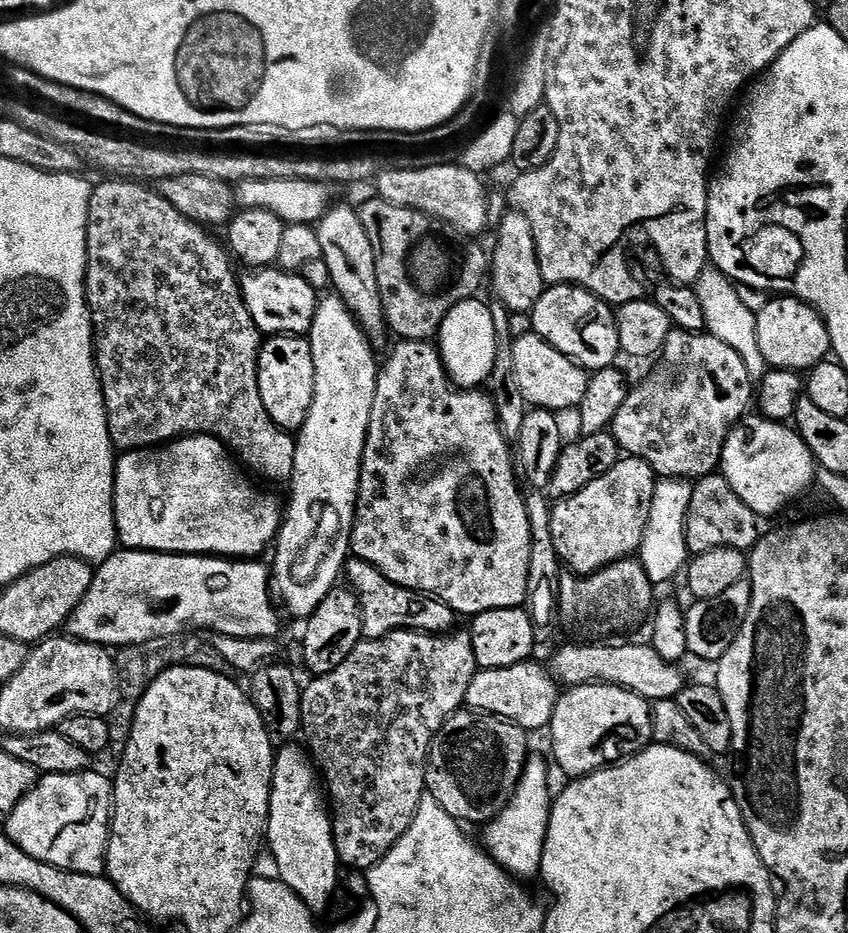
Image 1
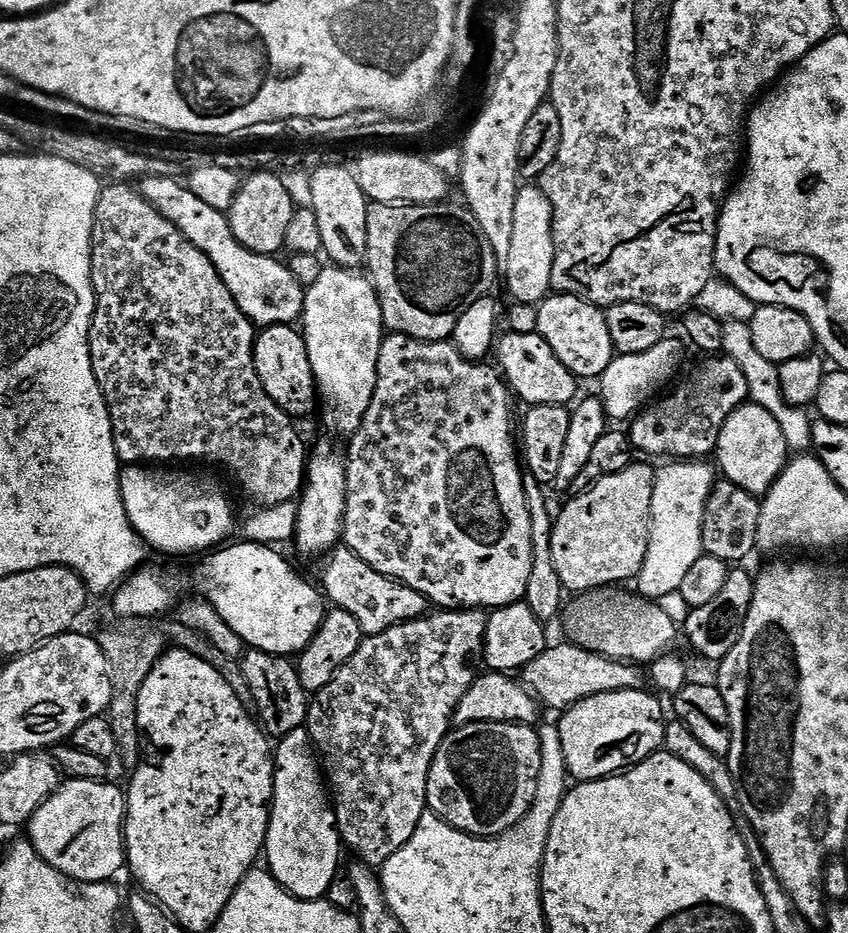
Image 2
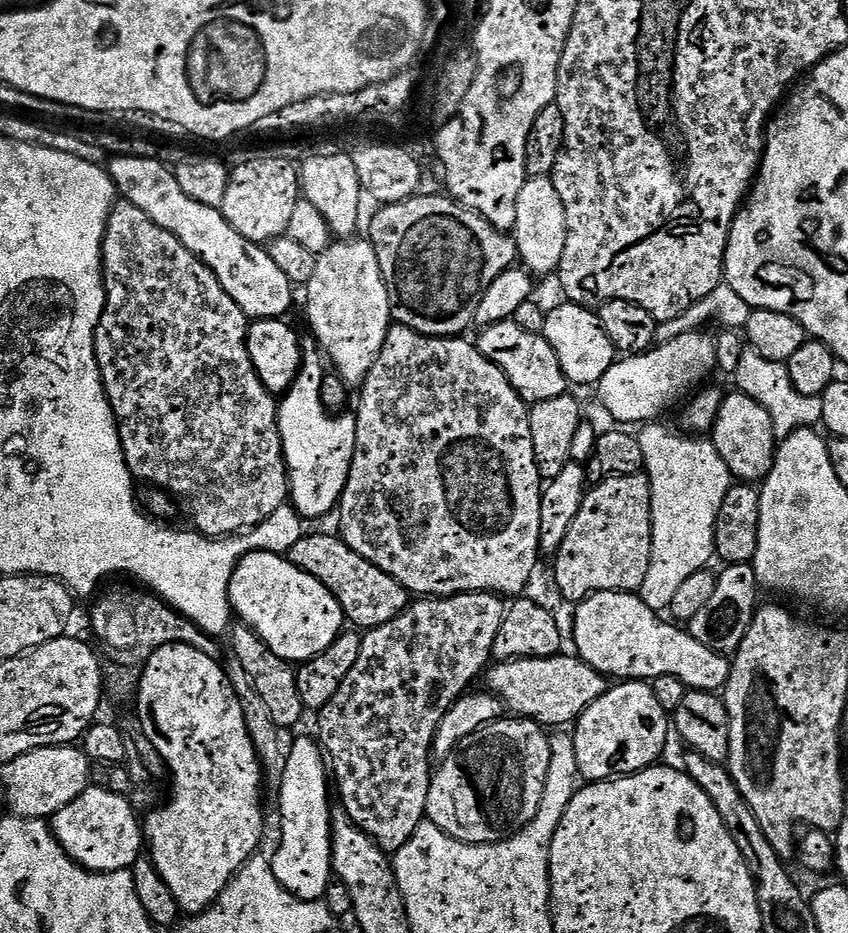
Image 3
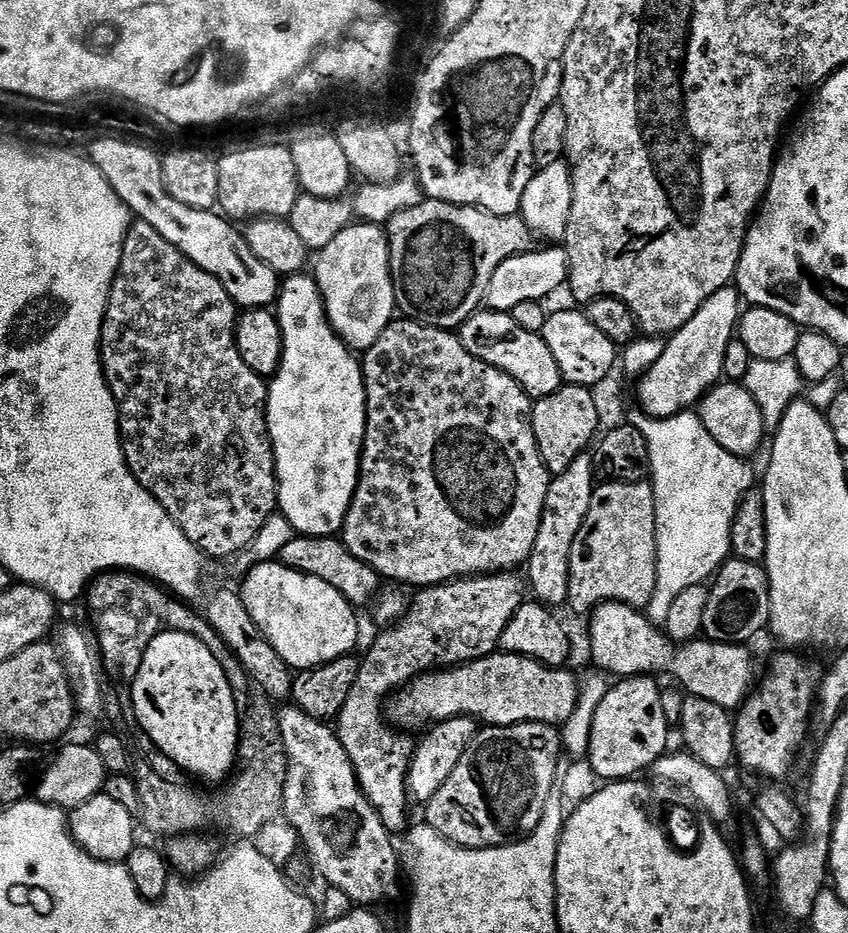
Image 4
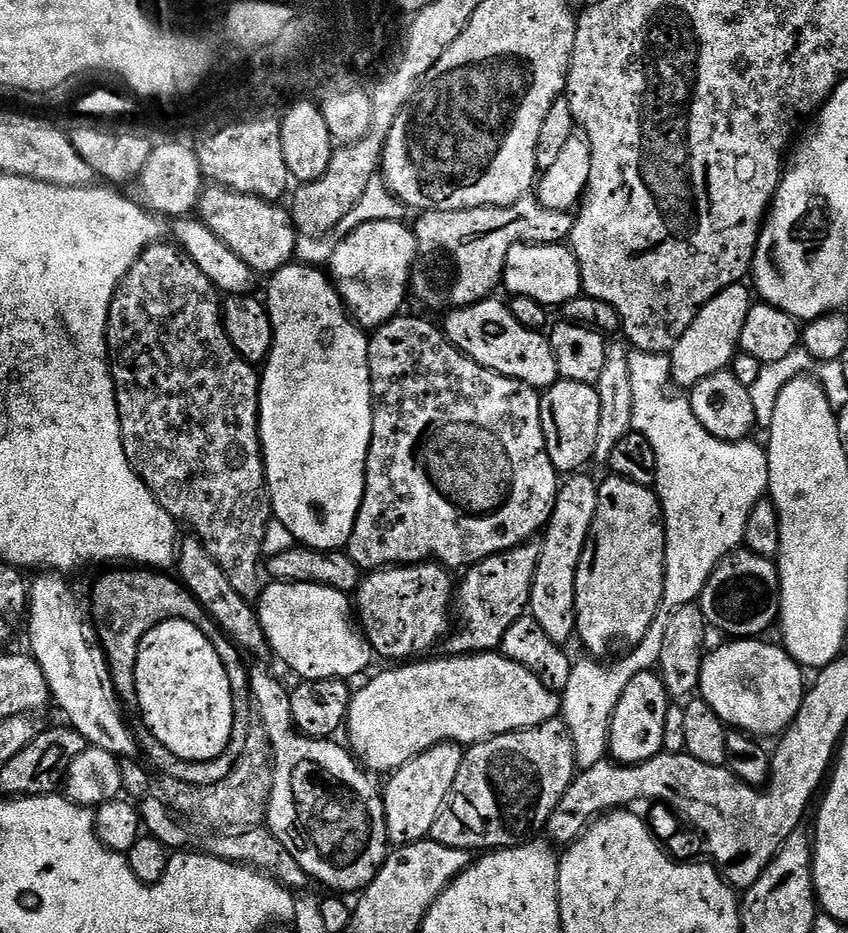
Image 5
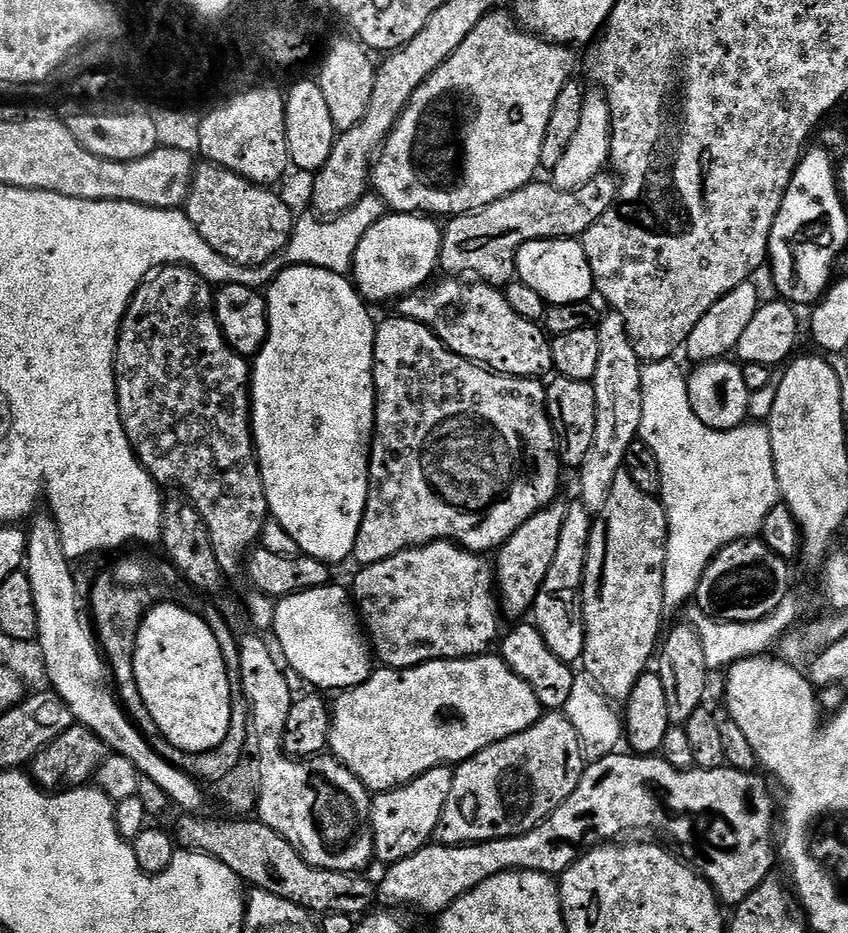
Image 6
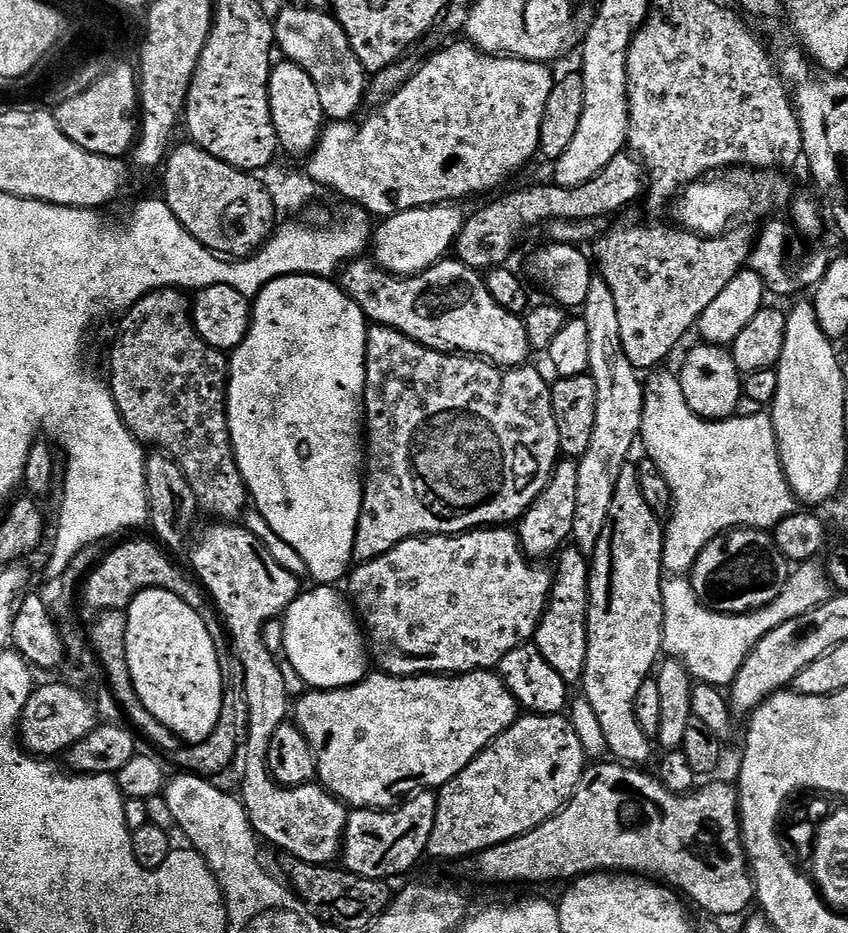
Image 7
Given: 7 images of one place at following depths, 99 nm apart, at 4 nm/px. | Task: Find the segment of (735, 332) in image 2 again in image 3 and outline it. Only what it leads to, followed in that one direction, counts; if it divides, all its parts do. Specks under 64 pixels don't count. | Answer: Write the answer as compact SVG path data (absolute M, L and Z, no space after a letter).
M751 348L743 349L740 362L734 373L737 389L754 398L771 416L777 439L784 439L798 428L815 427L822 422L822 402L819 397L799 395L790 382L790 374L785 363L764 360Z

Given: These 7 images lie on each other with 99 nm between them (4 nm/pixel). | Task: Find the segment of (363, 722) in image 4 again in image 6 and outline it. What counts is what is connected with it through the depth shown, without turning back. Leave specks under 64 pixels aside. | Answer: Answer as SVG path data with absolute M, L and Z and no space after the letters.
M550 503L530 518L526 518L526 522L518 526L518 530L514 530L511 538L500 545L495 553L497 556L496 564L494 560L494 588L505 617L527 613L535 602L535 596L558 549L563 518L567 514L568 504L560 503Z

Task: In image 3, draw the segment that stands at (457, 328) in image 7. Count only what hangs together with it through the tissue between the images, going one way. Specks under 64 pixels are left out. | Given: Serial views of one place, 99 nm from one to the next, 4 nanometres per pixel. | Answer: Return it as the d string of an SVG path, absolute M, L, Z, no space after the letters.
M511 319L489 324L481 332L484 333L478 339L480 353L503 370L525 404L533 406L546 402L547 399L558 398L569 391L570 385L562 370L562 362L558 362L558 354L554 354L550 342L541 333L522 330L522 326Z

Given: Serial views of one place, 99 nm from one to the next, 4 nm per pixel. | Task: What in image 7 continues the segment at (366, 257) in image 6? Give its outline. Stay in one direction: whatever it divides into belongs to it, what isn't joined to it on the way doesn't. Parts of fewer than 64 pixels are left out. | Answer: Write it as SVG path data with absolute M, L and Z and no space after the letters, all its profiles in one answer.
M455 203L431 204L428 208L402 210L393 216L385 216L375 225L370 241L370 256L377 268L391 272L393 276L417 276L453 251L460 232L464 228L466 212Z

